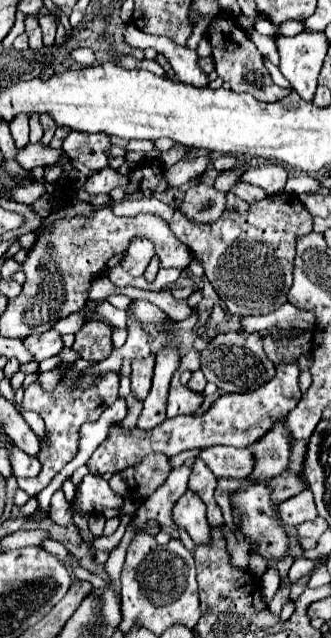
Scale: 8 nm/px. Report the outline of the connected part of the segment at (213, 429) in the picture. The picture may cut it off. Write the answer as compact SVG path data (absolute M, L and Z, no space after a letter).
M280 365L276 367L276 375L256 391L248 393L232 393L222 395L204 415L180 415L174 419L166 419L156 429L140 429L134 427L130 433L122 431L120 425L112 425L108 429L108 437L96 447L92 457L88 459L88 469L92 475L116 473L126 467L132 467L142 461L148 453L164 453L168 457L178 455L186 449L206 449L212 445L232 445L232 447L250 447L264 433L268 433L280 419L284 419L294 405L300 401L302 393L298 389L298 365Z

